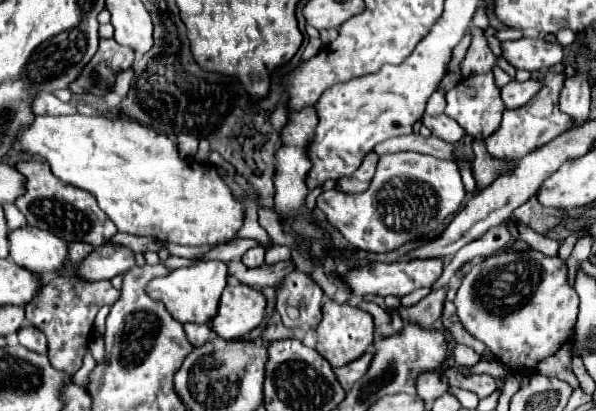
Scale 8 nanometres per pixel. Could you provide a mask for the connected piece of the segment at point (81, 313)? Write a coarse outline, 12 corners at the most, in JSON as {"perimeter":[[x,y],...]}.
{"perimeter":[[57,275],[27,323],[45,333],[49,361],[75,375],[93,319],[119,291]]}

